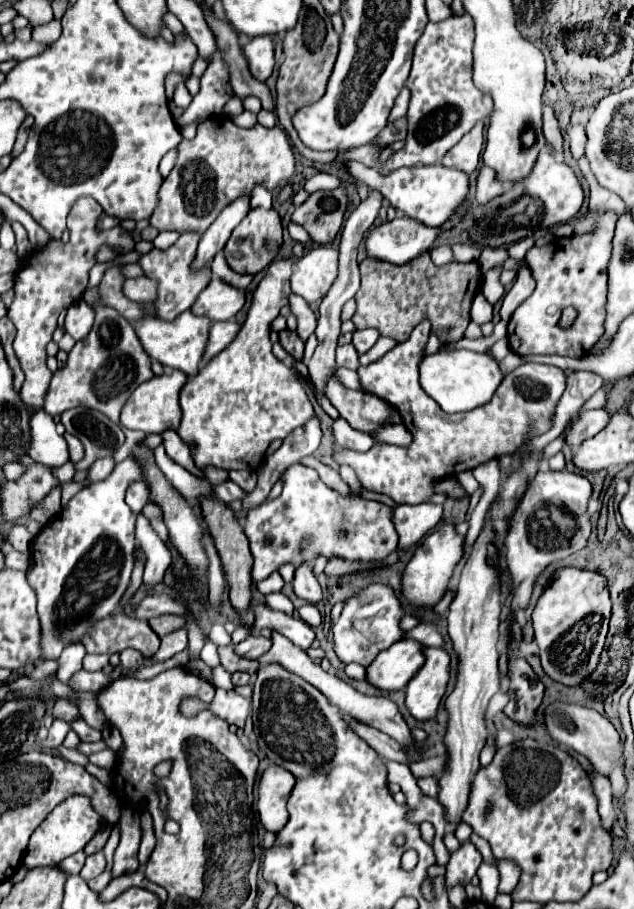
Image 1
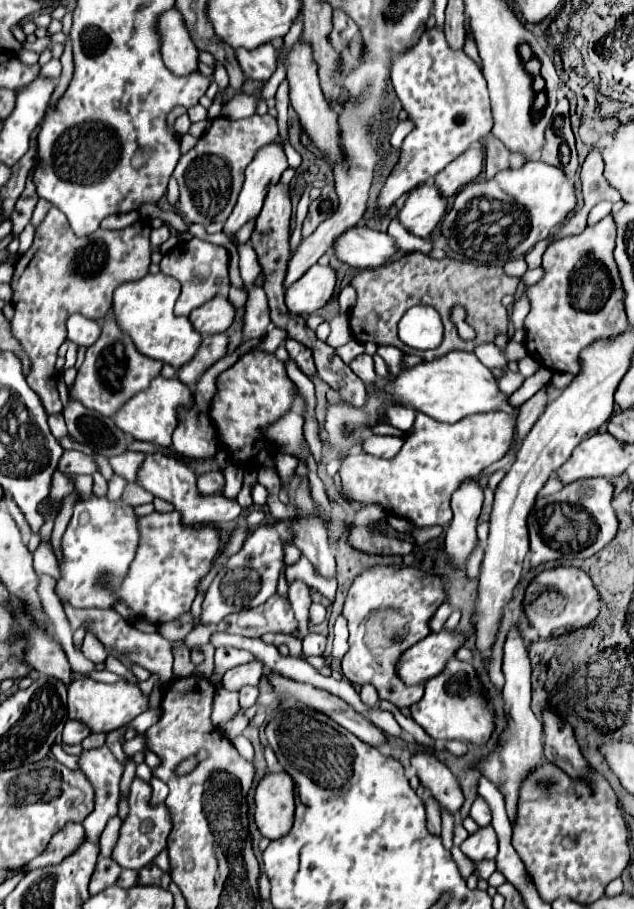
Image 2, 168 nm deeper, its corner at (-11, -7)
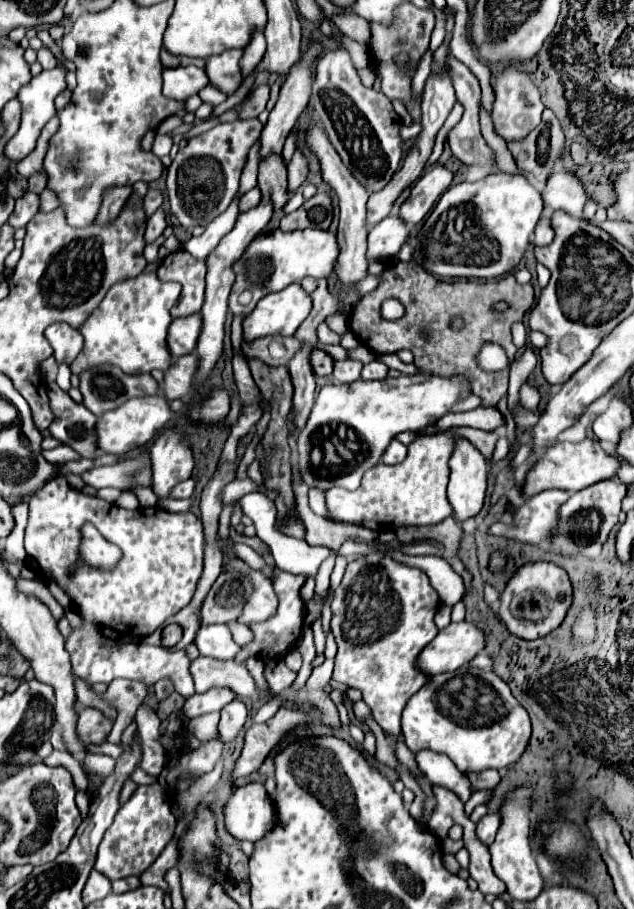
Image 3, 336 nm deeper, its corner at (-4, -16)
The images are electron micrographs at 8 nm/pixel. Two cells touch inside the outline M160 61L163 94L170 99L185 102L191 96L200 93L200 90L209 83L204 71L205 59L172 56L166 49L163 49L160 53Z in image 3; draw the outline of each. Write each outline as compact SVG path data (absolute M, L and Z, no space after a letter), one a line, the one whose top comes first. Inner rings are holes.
M166 49L161 50L160 61L162 69L191 66L205 69L205 59L172 56Z
M193 66L162 69L161 79L164 96L181 102L200 93L209 83L205 71Z

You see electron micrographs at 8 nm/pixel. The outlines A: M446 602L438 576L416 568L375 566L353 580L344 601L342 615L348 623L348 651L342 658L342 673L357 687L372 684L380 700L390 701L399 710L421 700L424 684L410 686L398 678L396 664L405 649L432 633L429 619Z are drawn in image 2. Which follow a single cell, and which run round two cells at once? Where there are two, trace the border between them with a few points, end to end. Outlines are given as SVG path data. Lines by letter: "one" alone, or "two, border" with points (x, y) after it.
A: one

